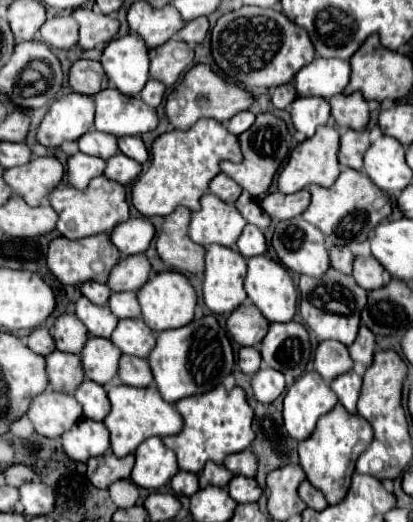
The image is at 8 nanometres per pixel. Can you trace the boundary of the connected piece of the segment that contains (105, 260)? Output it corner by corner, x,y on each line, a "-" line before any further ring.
59,236
49,244
47,266
61,284
79,286
87,280
95,280
95,282
105,284
111,268
119,262
119,258
121,258
121,252
111,244
109,236
87,236
83,240
67,240
67,238

